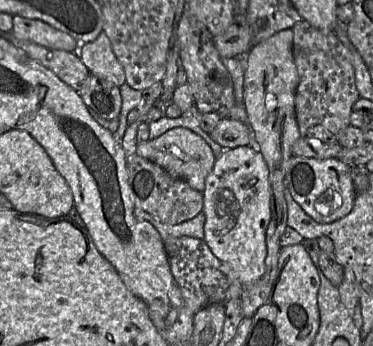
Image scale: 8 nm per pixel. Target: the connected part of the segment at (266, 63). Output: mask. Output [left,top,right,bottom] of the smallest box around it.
[241,29,301,318]

